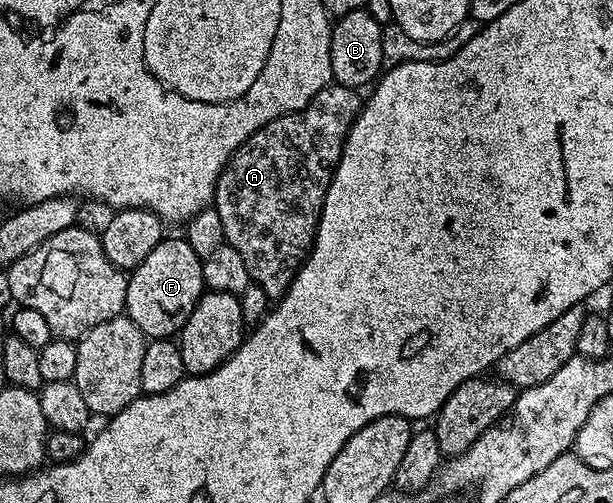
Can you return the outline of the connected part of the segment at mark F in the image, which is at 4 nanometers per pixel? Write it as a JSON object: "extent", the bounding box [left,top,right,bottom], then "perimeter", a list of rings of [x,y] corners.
{"extent":[125,237,206,340],"perimeter":[[[165,237],[128,276],[125,311],[150,340],[168,339],[183,329],[206,290],[200,257],[183,237]]]}

